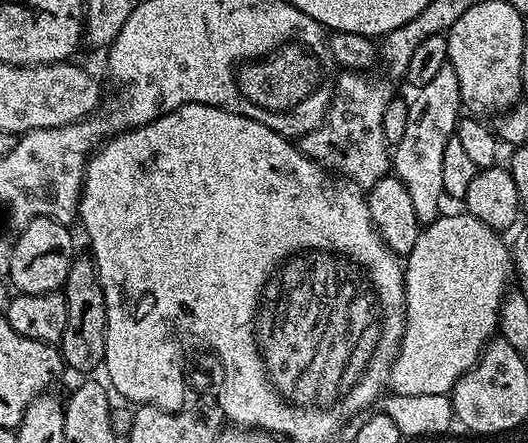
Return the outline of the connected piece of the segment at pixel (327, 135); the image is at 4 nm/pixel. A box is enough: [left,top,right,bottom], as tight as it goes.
[300,71,392,189]

